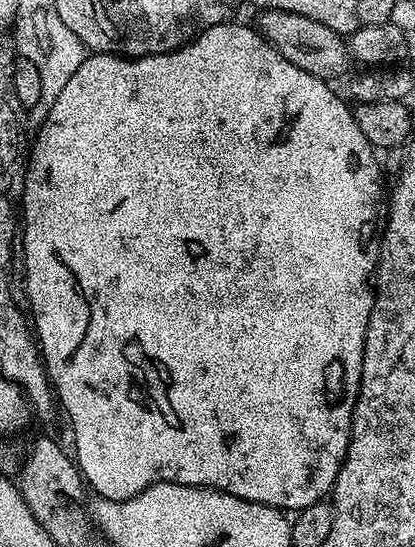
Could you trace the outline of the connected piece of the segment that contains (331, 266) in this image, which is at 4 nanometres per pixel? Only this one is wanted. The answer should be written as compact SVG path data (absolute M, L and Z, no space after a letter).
M233 23L211 26L207 31L194 36L188 44L176 48L174 52L136 58L114 56L108 52L86 55L79 70L75 70L75 74L67 81L67 86L59 90L55 98L55 106L51 106L51 114L47 114L47 122L43 122L43 126L36 129L37 141L34 144L32 141L31 151L27 156L27 167L23 172L25 189L21 192L21 208L19 204L19 212L23 217L19 252L20 255L21 252L25 255L25 296L29 299L28 311L31 313L35 339L39 345L41 359L45 361L45 372L49 375L49 382L53 386L56 403L60 411L61 408L65 411L65 416L69 419L69 428L73 431L71 452L81 472L81 479L92 491L94 488L97 491L96 495L102 500L133 498L135 494L147 490L147 486L152 484L186 484L196 488L214 488L216 492L226 492L235 498L243 498L247 502L259 502L263 506L300 510L312 504L322 503L332 493L333 483L347 454L353 411L361 385L365 327L373 309L374 289L371 287L371 281L377 271L377 255L381 253L383 201L387 196L386 189L381 189L381 168L377 165L378 153L373 144L367 142L367 138L363 138L363 130L359 130L359 122L355 122L353 108L345 105L344 95L336 96L329 89L330 85L326 81L319 79L315 74L307 74L307 70L299 70L299 66L287 62L287 58L283 58L279 50L272 48L263 39L256 27L249 25L248 28L245 24Z

